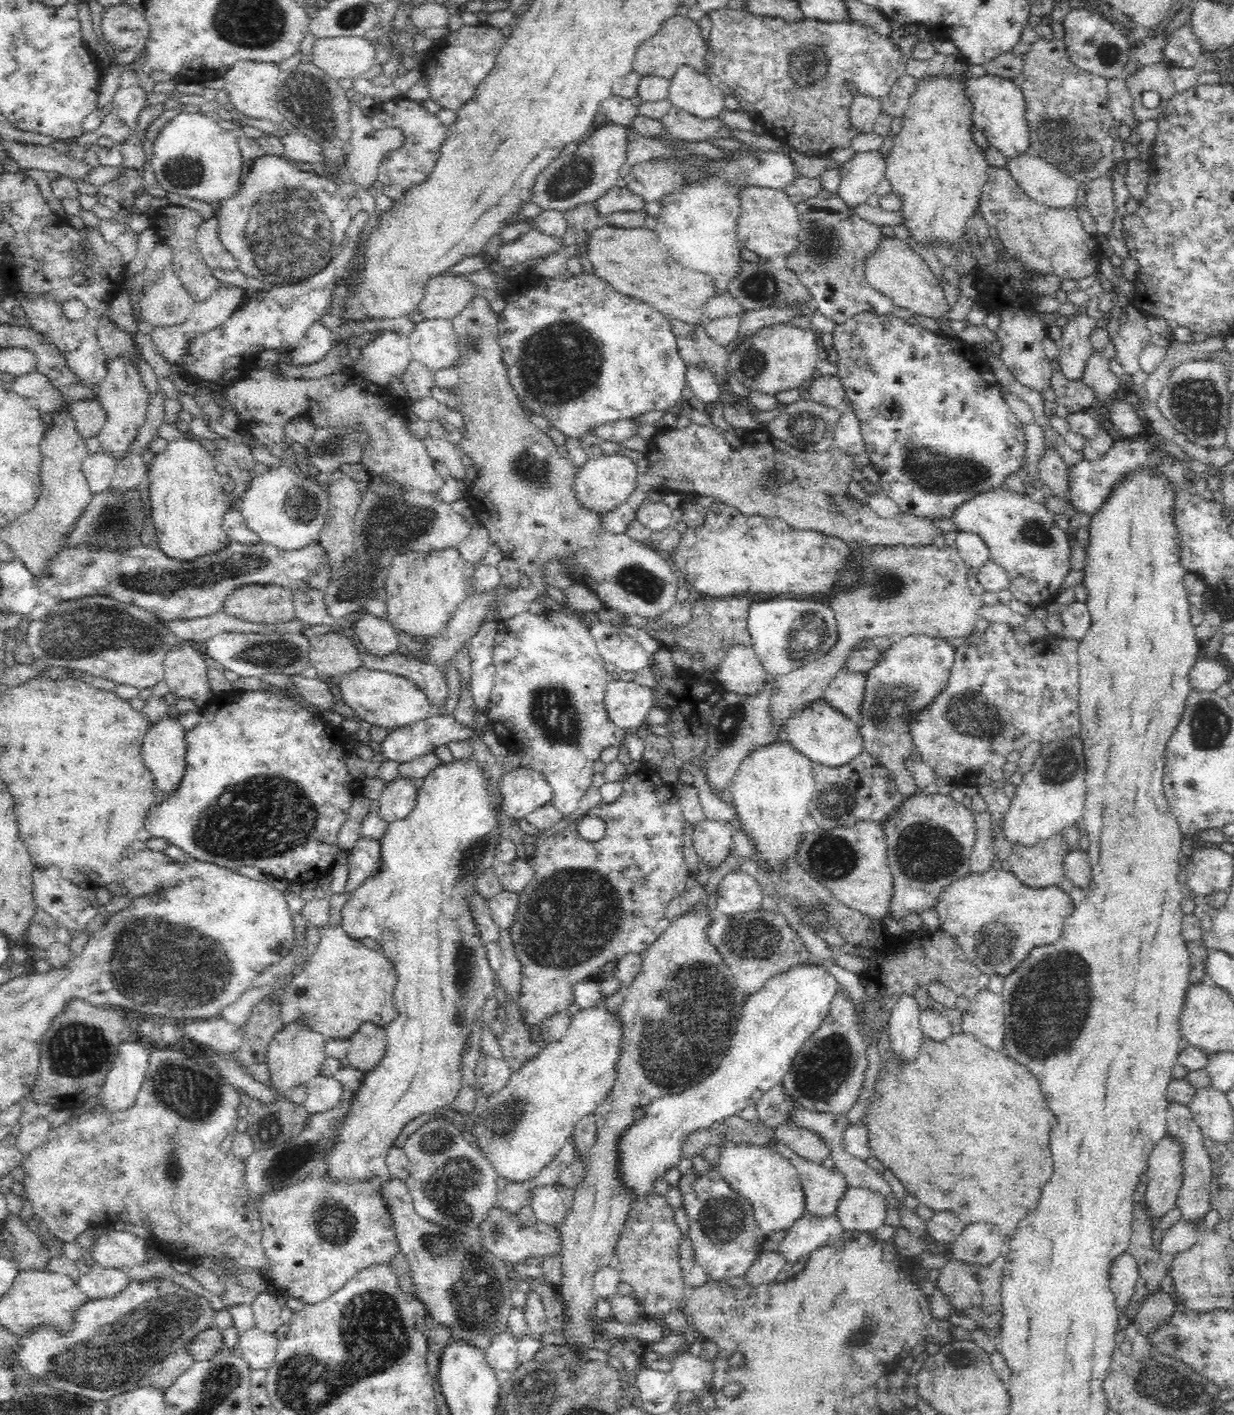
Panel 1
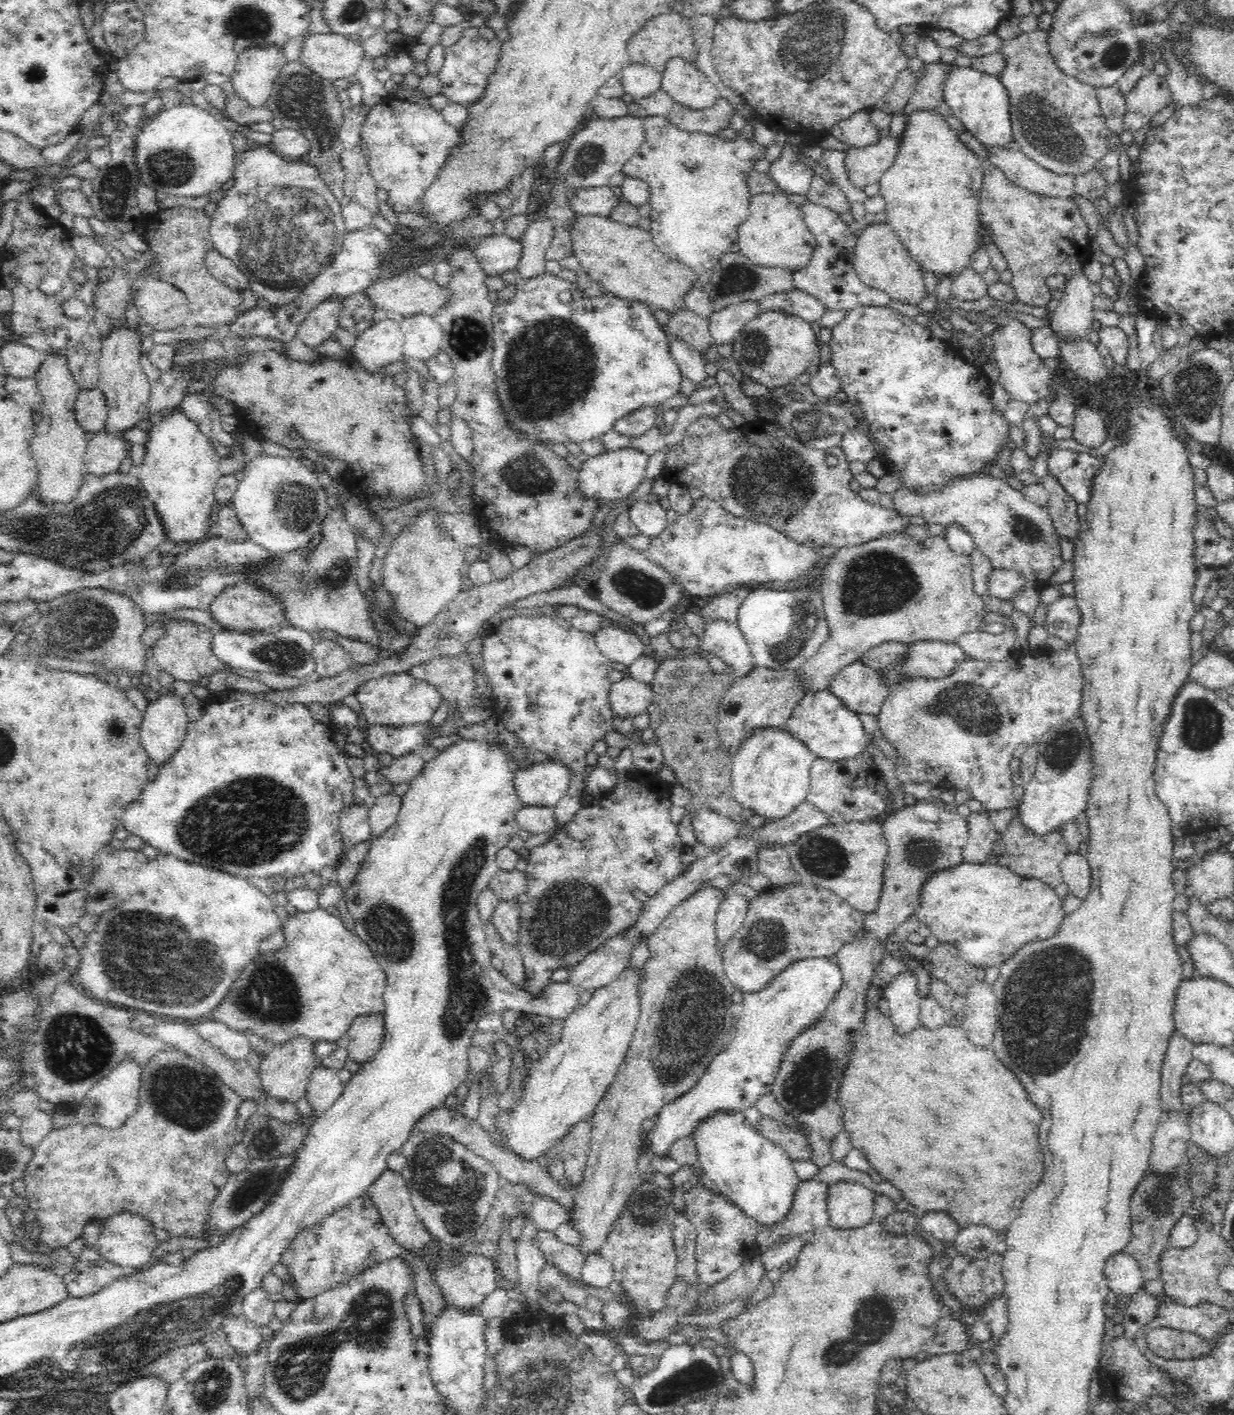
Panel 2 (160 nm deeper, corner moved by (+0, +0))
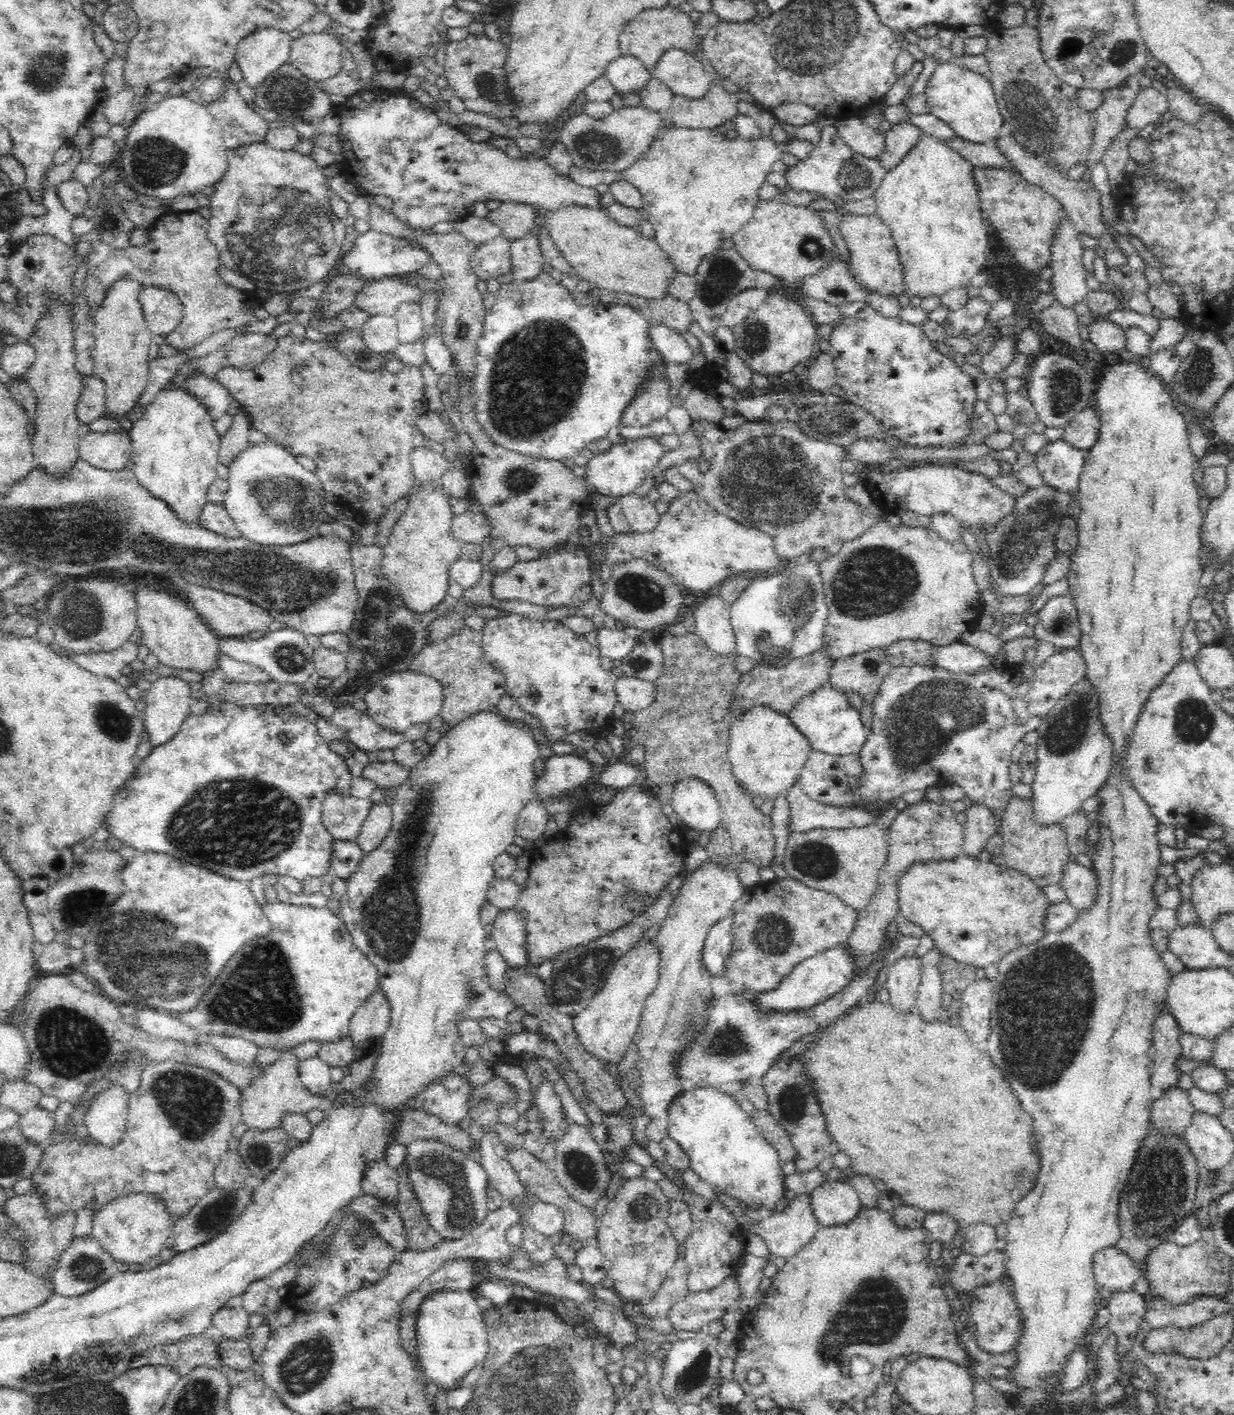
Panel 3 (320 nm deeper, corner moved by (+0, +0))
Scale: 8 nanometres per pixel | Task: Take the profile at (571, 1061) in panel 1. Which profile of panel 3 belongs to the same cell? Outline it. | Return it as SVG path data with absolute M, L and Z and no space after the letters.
M645 939L638 947L626 952L623 958L613 967L614 971L608 976L601 989L588 1001L587 1007L579 1010L573 1016L573 1029L578 1037L582 1049L590 1056L593 1056L602 1066L616 1066L622 1062L624 1054L628 1052L628 1046L632 1038L638 1031L638 1025L642 1016L644 1003L654 987L658 984L659 974L659 954L653 946L654 940Z

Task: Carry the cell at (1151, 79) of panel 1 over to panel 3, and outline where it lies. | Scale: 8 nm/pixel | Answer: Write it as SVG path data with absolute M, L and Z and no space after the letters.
M1142 88L1125 116L1125 128L1142 130L1148 124L1159 124L1160 116L1170 110L1167 96L1156 88Z

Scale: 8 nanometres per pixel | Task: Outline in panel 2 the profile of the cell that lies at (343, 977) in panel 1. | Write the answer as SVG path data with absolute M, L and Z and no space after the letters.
M316 908L311 912L289 915L284 924L288 944L286 950L290 950L290 956L282 958L282 952L278 952L250 964L226 1000L210 1012L208 1018L222 1021L238 1031L250 1029L273 1046L282 1045L294 1036L308 1036L316 1042L340 1043L358 1016L385 1013L383 996L388 986L386 973L377 963L372 950L355 933L346 929L340 918Z

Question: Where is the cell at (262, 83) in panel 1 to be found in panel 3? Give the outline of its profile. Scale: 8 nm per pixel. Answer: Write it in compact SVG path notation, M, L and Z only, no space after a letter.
M275 28L254 32L240 41L236 64L242 71L244 82L258 89L281 66L289 62L293 39Z

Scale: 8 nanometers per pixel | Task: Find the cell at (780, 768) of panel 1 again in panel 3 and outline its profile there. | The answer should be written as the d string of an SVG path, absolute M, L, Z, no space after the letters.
M766 707L754 708L737 718L730 728L728 756L731 771L751 798L776 800L787 796L799 782L800 774L813 751L808 739L792 724L788 716Z

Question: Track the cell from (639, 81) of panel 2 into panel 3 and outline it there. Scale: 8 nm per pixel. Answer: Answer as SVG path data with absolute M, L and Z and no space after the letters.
M624 54L610 63L606 71L618 94L639 94L654 78L653 72L646 68L642 60Z

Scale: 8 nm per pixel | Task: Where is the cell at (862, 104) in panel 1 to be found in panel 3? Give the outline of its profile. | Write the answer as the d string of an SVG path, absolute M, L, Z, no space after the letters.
M862 115L837 119L833 123L837 128L840 138L854 152L863 154L871 159L876 159L882 152L885 145L885 132L880 126L873 127L866 123L862 119Z

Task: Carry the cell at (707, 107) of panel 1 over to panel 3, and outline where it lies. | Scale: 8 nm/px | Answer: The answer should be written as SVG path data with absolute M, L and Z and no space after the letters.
M668 48L652 72L675 96L700 100L711 92L712 81L702 62L685 50Z

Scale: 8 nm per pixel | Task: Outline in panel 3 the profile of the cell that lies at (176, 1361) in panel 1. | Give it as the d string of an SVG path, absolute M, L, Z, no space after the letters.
M190 1335L176 1344L148 1348L140 1356L132 1359L130 1368L160 1365L171 1368L178 1377L185 1376L200 1365L222 1366L215 1343L208 1342L202 1335Z

